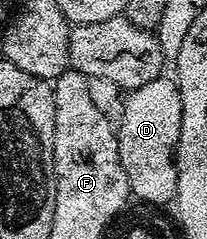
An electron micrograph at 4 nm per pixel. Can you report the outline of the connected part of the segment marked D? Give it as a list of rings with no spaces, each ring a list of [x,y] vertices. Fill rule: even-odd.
[[[172,76],[152,77],[143,82],[138,89],[128,90],[125,106],[121,109],[121,125],[116,126],[119,159],[123,163],[123,171],[127,175],[130,194],[134,198],[146,201],[149,205],[165,205],[177,196],[177,139],[181,126],[181,93],[177,89],[176,80]]]

